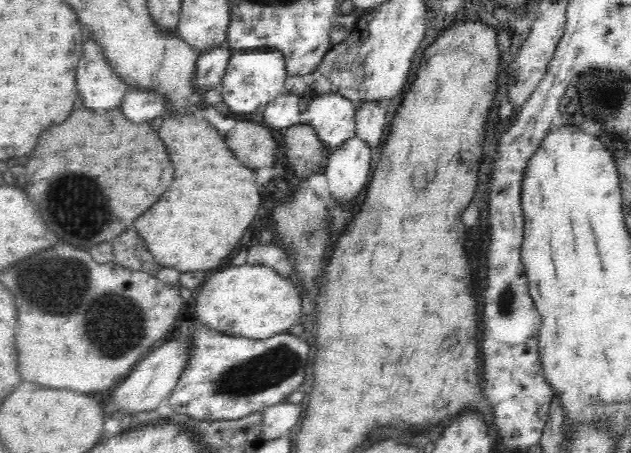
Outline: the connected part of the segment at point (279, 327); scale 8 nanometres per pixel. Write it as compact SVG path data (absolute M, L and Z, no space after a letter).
M233 266L219 271L201 284L195 297L195 318L224 336L237 339L266 340L289 332L301 316L301 300L290 280L283 280L264 266Z

